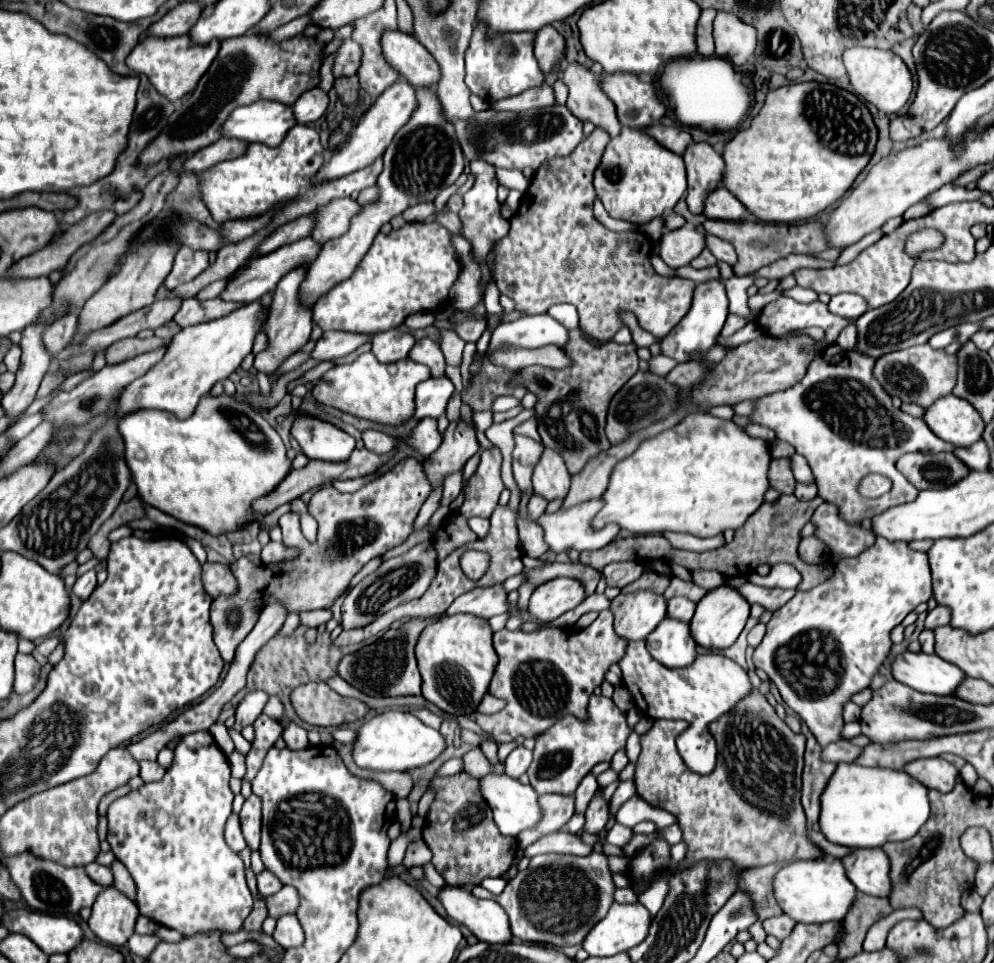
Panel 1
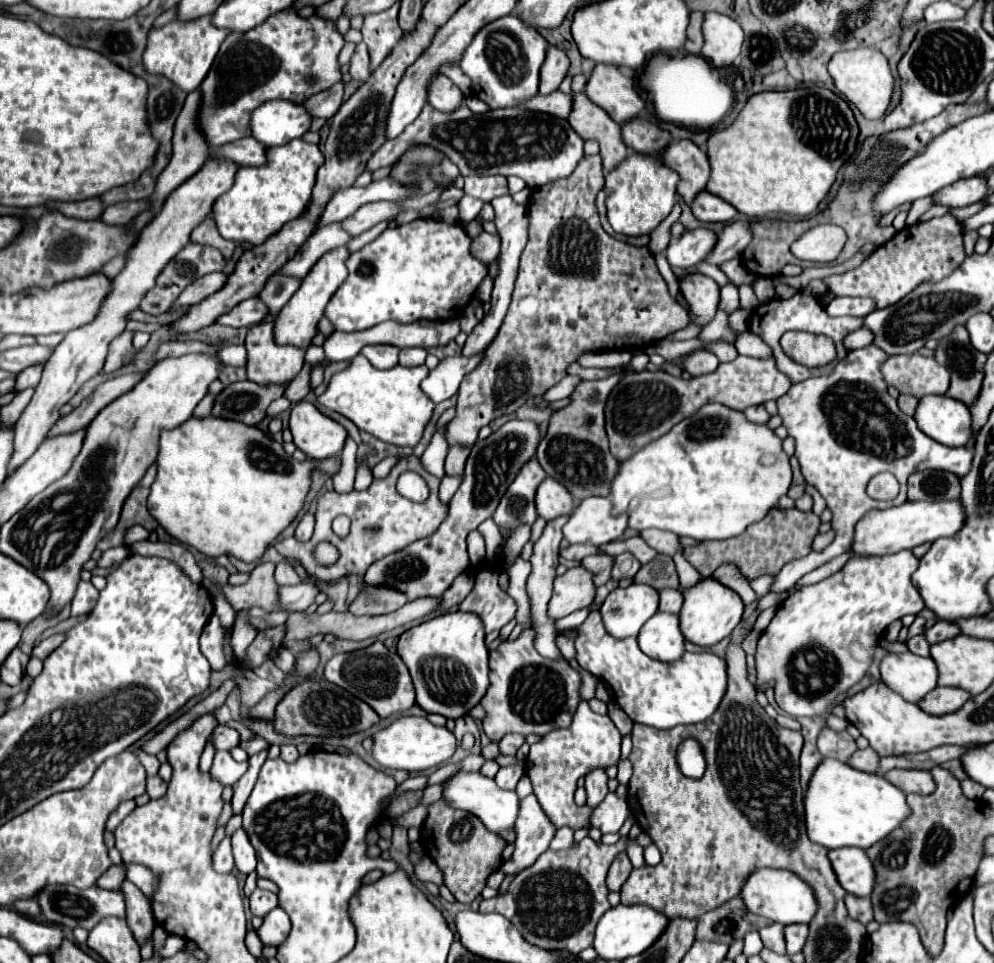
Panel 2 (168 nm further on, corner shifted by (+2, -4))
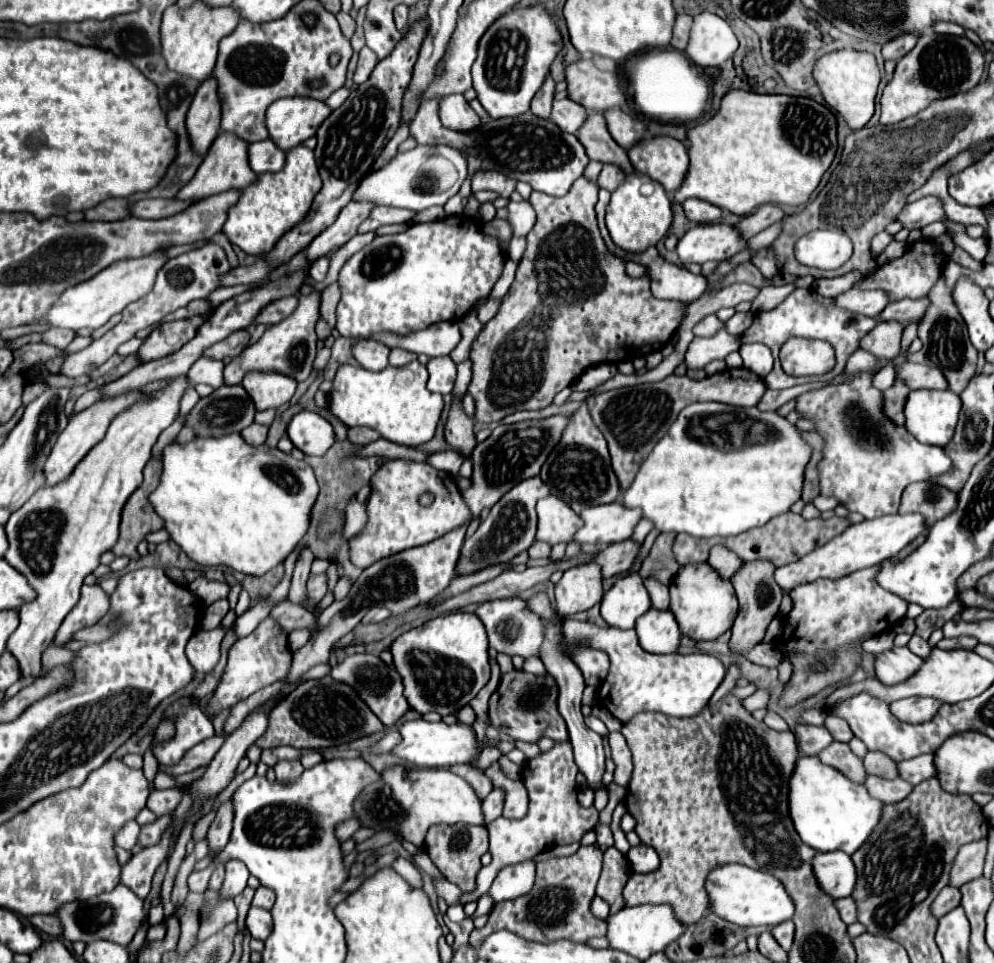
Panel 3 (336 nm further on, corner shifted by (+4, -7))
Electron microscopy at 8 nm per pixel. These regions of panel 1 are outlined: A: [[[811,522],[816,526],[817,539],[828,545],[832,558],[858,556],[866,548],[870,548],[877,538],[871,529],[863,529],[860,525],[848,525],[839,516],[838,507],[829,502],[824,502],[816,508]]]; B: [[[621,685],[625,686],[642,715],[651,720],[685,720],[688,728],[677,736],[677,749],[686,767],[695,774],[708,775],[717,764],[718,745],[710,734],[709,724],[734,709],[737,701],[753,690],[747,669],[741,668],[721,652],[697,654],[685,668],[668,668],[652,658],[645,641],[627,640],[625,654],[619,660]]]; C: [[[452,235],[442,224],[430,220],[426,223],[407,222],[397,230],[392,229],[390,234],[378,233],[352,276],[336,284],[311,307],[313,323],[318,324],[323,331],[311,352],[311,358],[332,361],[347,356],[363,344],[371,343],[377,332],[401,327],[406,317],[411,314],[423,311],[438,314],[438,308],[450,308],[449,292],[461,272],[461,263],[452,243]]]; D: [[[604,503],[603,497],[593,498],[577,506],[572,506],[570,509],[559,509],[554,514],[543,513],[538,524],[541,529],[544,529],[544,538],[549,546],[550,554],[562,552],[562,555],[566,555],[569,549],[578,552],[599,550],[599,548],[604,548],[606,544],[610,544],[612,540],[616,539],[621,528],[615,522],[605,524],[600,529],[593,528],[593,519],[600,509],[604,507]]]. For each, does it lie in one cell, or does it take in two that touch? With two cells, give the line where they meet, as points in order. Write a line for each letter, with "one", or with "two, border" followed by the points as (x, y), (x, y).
A: one
B: one
C: two, border (323, 332), (327, 329), (344, 329), (346, 331), (365, 332), (372, 335)
D: one

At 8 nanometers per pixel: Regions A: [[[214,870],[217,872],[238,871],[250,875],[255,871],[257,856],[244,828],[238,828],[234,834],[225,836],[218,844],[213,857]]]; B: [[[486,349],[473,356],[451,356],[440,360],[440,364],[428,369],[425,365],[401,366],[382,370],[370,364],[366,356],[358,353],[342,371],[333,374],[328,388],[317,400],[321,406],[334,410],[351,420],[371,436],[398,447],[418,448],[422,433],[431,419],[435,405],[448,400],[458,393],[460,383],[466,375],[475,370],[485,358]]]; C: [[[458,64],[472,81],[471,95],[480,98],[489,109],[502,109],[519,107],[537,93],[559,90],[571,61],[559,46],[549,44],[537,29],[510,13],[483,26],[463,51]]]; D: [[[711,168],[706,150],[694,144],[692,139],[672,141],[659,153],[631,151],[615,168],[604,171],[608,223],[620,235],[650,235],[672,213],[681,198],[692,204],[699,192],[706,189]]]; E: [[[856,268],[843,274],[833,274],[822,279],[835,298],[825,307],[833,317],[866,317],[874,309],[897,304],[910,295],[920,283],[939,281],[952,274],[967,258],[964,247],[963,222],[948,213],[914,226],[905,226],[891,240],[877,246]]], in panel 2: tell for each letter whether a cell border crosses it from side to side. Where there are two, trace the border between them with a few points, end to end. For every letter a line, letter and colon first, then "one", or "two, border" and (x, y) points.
A: two, border (231, 838), (231, 851), (236, 870)
B: two, border (431, 370), (420, 383), (420, 389), (435, 404)
C: two, border (549, 44), (546, 47), (543, 62), (538, 72), (539, 92)
D: two, border (660, 154), (661, 159), (679, 176), (676, 186), (678, 197)
E: two, border (835, 297), (866, 296), (874, 302), (876, 308)

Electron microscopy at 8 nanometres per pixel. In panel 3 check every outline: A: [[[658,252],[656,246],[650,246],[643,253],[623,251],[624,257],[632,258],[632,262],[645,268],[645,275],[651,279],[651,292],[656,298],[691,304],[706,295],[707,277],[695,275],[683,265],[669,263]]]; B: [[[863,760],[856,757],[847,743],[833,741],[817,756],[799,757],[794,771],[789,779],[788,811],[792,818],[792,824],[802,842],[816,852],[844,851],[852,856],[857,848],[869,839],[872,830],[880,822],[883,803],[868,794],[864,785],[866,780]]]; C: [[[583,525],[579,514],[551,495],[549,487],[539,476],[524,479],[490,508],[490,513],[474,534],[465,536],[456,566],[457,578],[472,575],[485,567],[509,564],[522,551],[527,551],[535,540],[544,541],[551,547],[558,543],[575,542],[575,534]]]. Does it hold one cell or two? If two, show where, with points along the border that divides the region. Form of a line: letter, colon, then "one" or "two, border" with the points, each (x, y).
A: one
B: two, border (816, 756), (825, 764), (833, 766), (854, 782), (863, 784)
C: two, border (549, 494), (541, 498), (534, 507), (536, 512), (535, 539)

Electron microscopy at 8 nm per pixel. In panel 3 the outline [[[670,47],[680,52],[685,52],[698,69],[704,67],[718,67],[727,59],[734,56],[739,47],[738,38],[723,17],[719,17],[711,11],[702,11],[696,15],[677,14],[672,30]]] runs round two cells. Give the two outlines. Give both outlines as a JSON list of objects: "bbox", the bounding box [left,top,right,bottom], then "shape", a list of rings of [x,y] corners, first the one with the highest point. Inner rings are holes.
[{"bbox":[685,10,738,69],"shape":[[[708,10],[693,15],[685,55],[698,69],[721,68],[738,47],[738,38],[725,18]]]},{"bbox":[670,14,693,52],"shape":[[[677,14],[672,30],[670,47],[685,52],[688,46],[689,33],[692,27],[693,16]]]}]

